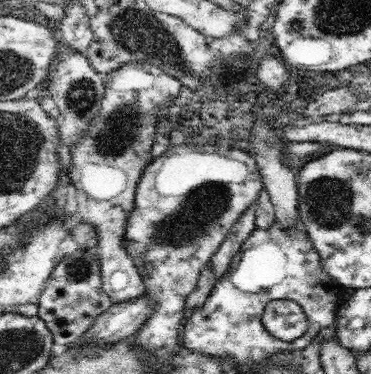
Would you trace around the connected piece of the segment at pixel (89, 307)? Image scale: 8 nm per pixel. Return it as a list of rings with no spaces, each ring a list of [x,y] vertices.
[[[78,247],[66,254],[58,262],[58,266],[54,267],[37,301],[38,318],[41,318],[50,329],[54,343],[77,343],[89,331],[95,318],[113,305],[110,296],[104,292],[100,267],[95,247],[90,250]]]

